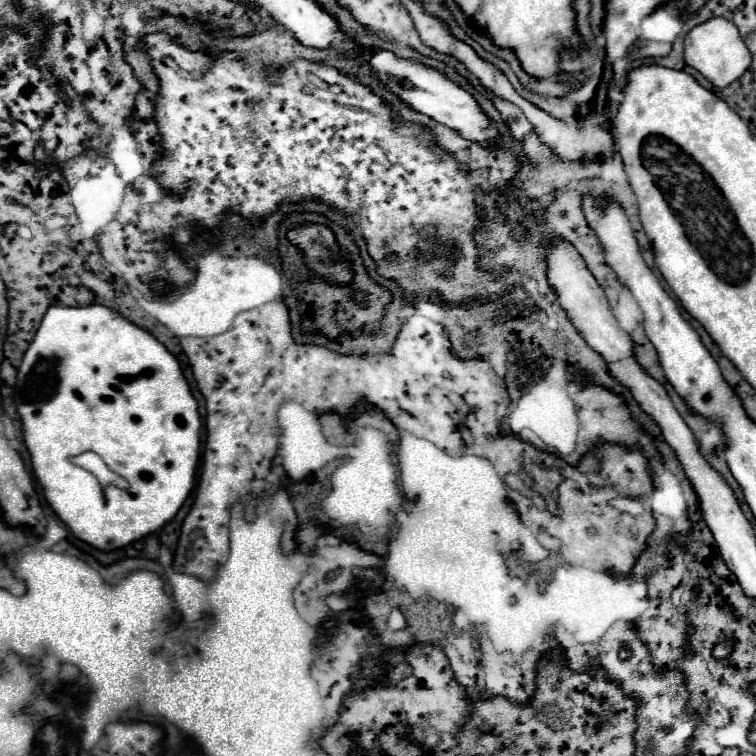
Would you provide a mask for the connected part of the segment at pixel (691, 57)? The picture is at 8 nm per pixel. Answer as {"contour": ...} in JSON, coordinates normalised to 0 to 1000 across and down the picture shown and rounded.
{"contour":[[[938,25],[938,30],[927,30],[917,36],[906,49],[906,81],[925,97],[930,97],[946,115],[962,115],[972,104],[978,104],[985,91],[993,86],[993,70],[978,49],[975,36],[962,25]]]}

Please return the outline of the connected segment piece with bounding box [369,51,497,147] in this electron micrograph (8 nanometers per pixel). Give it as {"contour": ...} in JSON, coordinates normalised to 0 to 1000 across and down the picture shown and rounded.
{"contour":[[[496,67],[493,78],[488,83],[491,83],[496,99],[512,112],[512,118],[525,123],[549,147],[562,149],[570,157],[575,157],[575,160],[607,173],[615,184],[634,187],[634,189],[639,189],[644,194],[652,194],[657,173],[649,165],[649,160],[634,144],[628,131],[615,118],[610,118],[607,112],[594,107],[583,94],[578,94],[573,89],[562,89],[560,83],[552,83],[552,81],[528,78],[520,70],[515,70],[515,67]]]}

